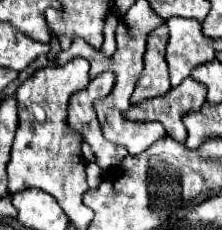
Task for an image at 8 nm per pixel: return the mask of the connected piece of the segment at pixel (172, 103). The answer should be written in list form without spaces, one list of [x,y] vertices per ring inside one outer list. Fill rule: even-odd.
[[[187,77],[167,95],[131,105],[131,109],[125,111],[125,117],[129,121],[159,121],[169,137],[179,143],[185,143],[187,131],[183,125],[183,115],[187,111],[201,109],[201,105],[205,103],[205,95],[205,87],[199,81]]]

